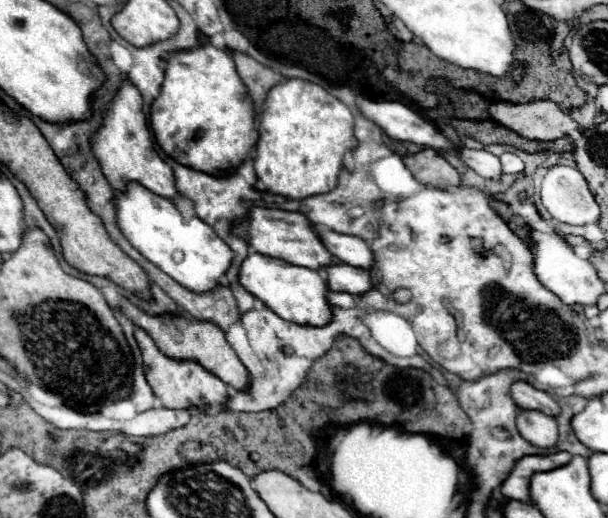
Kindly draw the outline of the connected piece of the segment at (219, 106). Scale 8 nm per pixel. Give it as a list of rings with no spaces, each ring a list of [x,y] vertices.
[[[206,45],[206,47],[196,47],[194,51],[178,51],[168,57],[166,77],[160,95],[150,109],[150,123],[156,141],[166,155],[174,157],[178,163],[186,167],[216,177],[220,173],[234,171],[250,157],[250,151],[258,143],[258,131],[254,127],[254,119],[256,119],[254,103],[246,95],[246,85],[242,85],[242,79],[236,73],[232,55],[228,50]]]

